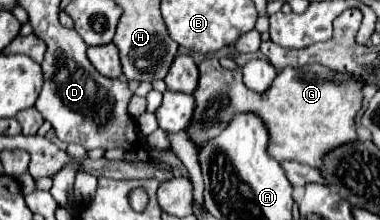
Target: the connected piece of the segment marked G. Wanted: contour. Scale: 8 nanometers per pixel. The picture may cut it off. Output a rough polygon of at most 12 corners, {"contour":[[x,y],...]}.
{"contour":[[214,57],[198,69],[196,143],[234,113],[270,129],[268,153],[320,169],[358,139],[364,81],[286,67],[266,93]]}

